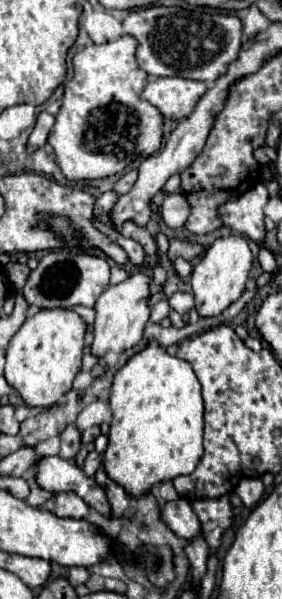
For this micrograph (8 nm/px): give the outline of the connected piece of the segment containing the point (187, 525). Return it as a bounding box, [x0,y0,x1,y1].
[163,499,201,539]

